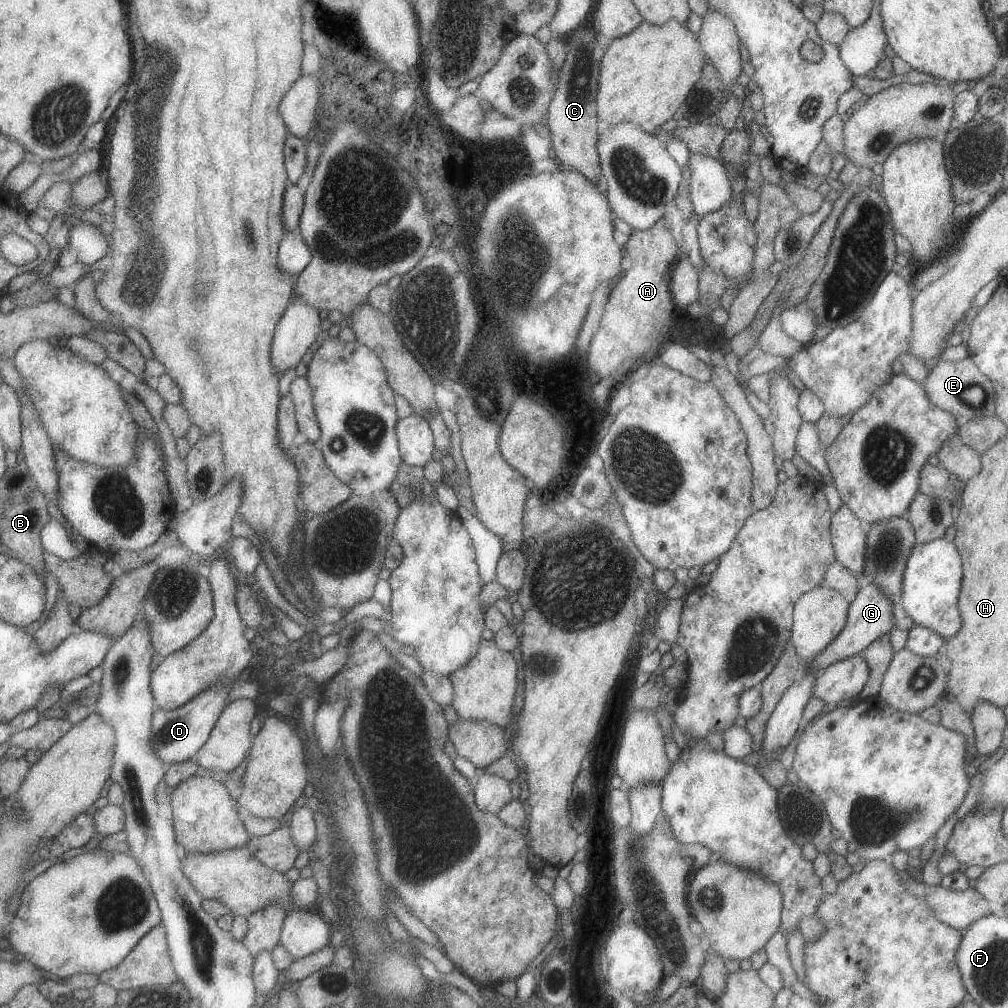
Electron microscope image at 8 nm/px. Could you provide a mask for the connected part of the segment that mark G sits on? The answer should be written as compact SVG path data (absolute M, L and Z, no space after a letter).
M874 584L861 588L856 594L855 600L849 606L847 621L840 634L828 643L816 656L807 662L807 670L816 673L816 676L823 670L826 670L831 664L836 661L850 658L852 655L857 655L872 644L881 634L890 633L893 625L895 625L894 614L892 613L892 600L885 594L880 592L880 589Z

